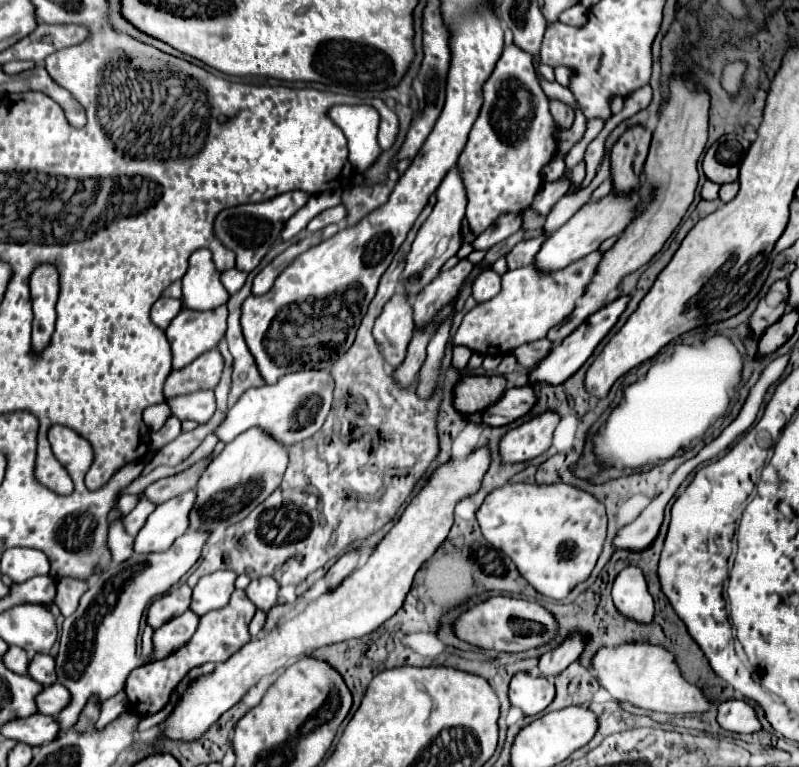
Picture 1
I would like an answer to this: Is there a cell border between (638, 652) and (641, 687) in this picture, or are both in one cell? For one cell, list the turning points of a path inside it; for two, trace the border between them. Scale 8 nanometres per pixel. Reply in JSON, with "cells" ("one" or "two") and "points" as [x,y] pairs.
{"cells":"one","points":[[635,670]]}

